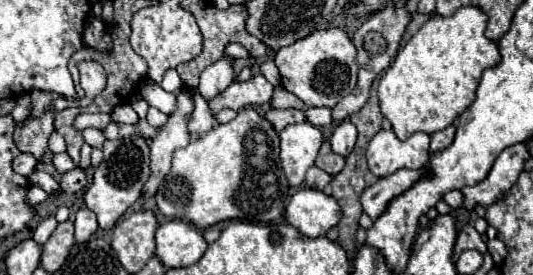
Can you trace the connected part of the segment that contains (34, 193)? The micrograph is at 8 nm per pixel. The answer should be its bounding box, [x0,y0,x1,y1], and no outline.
[27,186,49,206]

